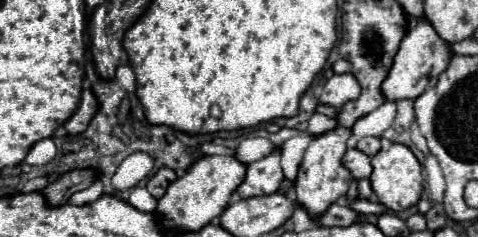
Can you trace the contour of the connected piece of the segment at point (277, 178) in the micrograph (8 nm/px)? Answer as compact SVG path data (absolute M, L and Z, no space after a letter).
M273 149L263 159L247 165L245 181L239 185L237 193L241 197L259 197L279 191L285 175L281 169L281 149Z

